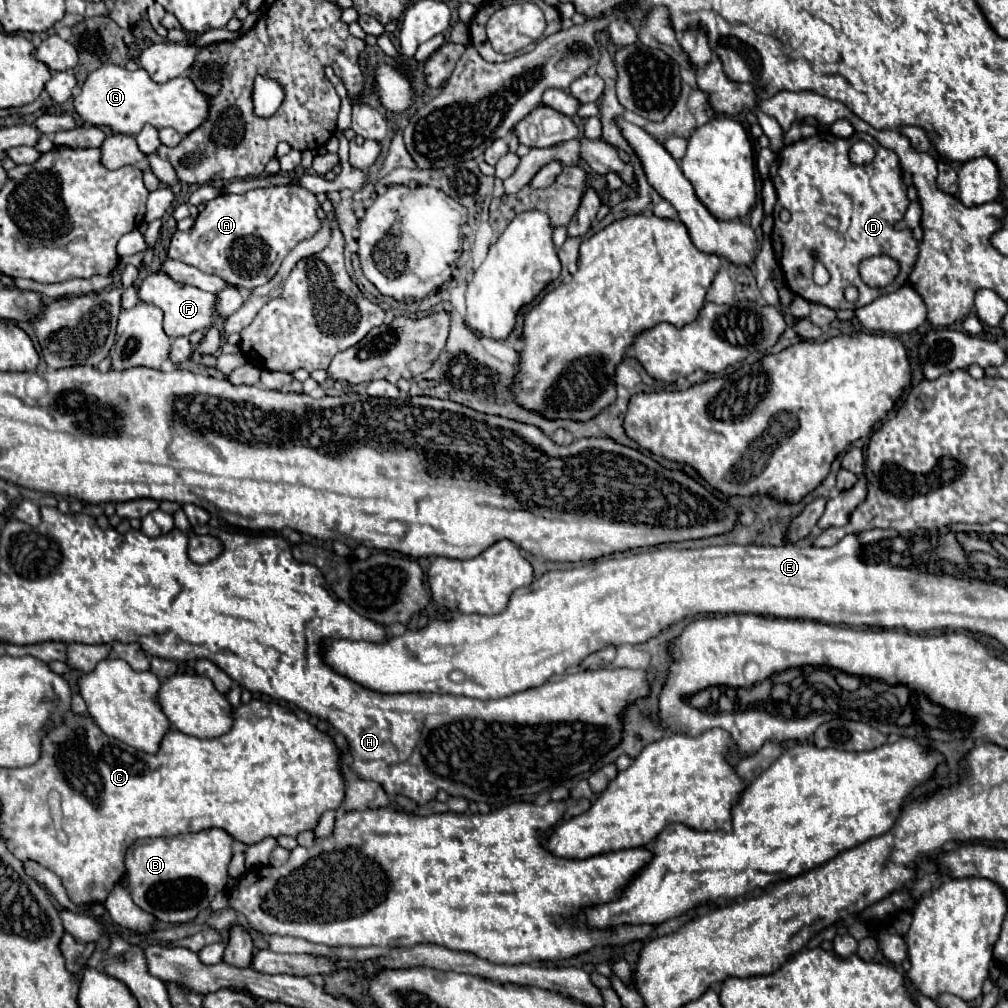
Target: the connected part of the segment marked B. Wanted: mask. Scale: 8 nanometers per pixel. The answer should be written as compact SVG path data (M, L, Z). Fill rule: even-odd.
M221 828L173 838L137 840L125 858L127 882L133 902L165 924L183 924L207 910L217 892L227 886L227 866L231 862L233 838ZM195 878L195 880L185 880Z

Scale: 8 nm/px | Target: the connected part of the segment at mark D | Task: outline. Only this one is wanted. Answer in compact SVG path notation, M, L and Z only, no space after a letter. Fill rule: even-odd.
M831 132L819 134L823 136L811 136L785 146L771 168L771 182L777 190L777 204L773 212L775 226L771 234L773 252L791 292L799 294L807 302L825 304L835 310L857 310L871 304L881 294L899 290L917 260L919 242L913 240L909 228L899 224L909 206L907 186L901 180L897 154L883 148L869 134L853 134L851 138L837 138ZM857 140L865 140L875 148L871 164L857 166L849 160L849 148ZM813 250L817 252L817 258L811 256ZM879 254L895 258L901 276L885 288L871 288L861 280L859 264L861 260ZM815 260L823 262L831 276L825 286L817 286L813 282ZM797 272L801 272L803 278L799 278ZM849 286L859 290L857 302L845 300L843 292Z

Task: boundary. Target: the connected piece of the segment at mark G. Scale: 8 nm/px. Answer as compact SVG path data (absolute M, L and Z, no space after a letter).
M103 64L91 72L75 96L75 110L83 122L105 126L119 134L135 136L145 124L161 128L175 128L179 134L189 134L209 118L209 96L199 92L189 76L177 76L165 84L153 82L147 70L129 72L123 66Z

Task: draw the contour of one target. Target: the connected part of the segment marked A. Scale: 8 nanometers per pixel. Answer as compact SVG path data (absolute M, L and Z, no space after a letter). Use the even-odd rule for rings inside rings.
M293 184L217 196L199 212L191 230L177 230L173 234L169 258L191 264L205 274L215 274L229 286L255 290L277 274L283 258L301 240L313 236L321 228L317 208L319 202L315 194Z

